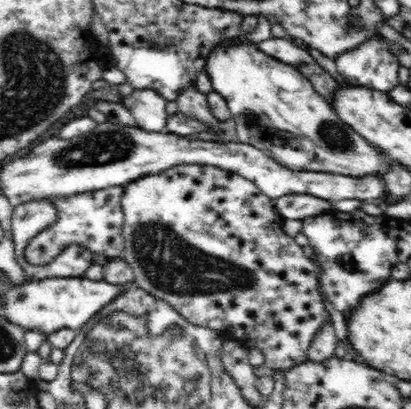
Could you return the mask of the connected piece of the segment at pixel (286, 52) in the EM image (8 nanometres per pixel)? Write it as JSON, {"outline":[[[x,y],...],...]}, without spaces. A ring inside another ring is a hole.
{"outline":[[[272,37],[270,40],[255,43],[255,47],[264,54],[293,67],[301,64],[316,63],[312,54],[300,49],[300,47],[296,47],[287,37]]]}

